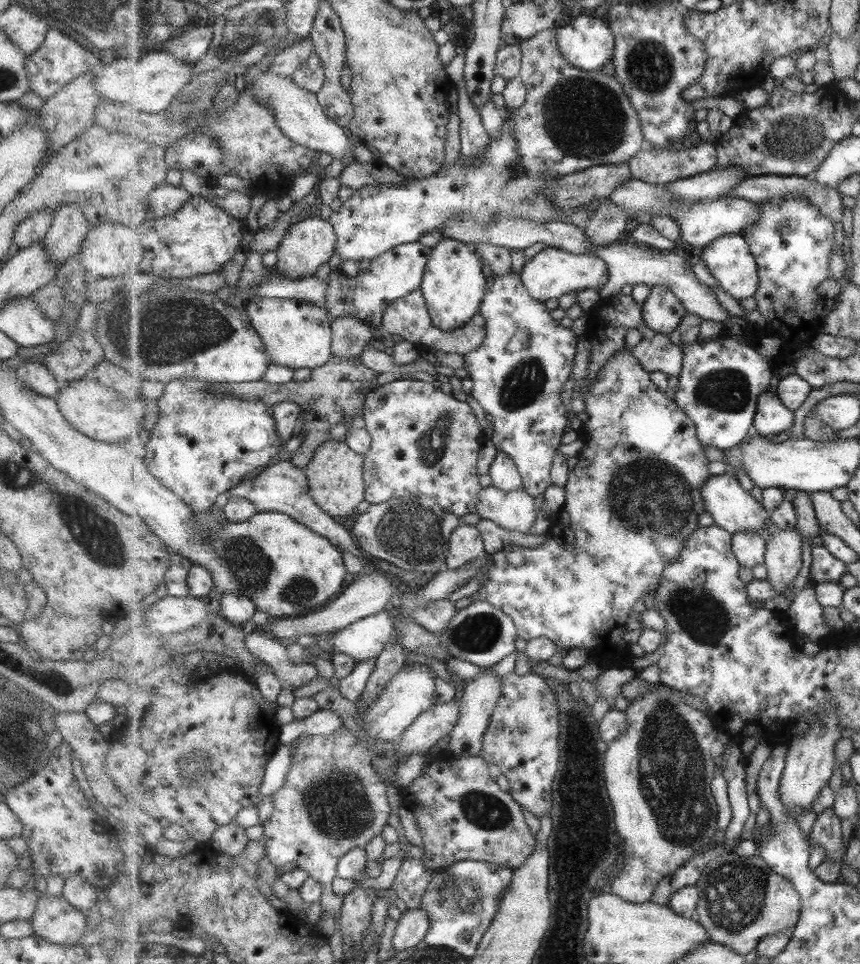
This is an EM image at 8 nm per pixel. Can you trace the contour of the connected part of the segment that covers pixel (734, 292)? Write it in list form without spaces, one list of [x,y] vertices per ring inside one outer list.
[[[727,234],[721,238],[715,239],[703,248],[701,260],[707,264],[710,272],[713,274],[717,284],[733,298],[751,298],[760,290],[760,274],[758,272],[758,262],[756,256],[750,249],[750,244],[745,237],[740,234]]]

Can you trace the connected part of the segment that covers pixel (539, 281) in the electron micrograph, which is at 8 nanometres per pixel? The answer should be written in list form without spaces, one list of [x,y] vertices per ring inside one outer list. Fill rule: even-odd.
[[[545,247],[534,257],[526,260],[521,276],[532,296],[540,301],[549,300],[549,298],[560,299],[568,292],[603,288],[610,277],[609,266],[600,256],[593,253],[572,253],[555,247]]]

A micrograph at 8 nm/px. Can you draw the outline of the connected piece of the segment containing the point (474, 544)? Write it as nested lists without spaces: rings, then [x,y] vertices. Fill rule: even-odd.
[[[462,524],[451,536],[446,563],[448,569],[457,571],[459,568],[465,567],[465,564],[472,563],[473,560],[487,556],[484,537],[477,526]]]

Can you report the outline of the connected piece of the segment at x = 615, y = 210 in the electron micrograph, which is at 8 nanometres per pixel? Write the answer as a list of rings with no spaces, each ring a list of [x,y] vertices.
[[[600,202],[595,215],[584,226],[586,240],[592,248],[607,248],[623,234],[627,228],[629,215],[621,211],[615,203]]]

